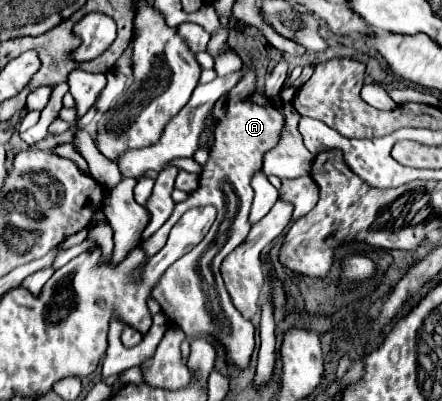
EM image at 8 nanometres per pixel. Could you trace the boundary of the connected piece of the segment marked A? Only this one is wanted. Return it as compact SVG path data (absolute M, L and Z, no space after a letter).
M244 65L242 71L244 75L240 83L236 83L236 87L232 87L232 91L228 93L226 115L216 123L216 143L212 145L210 159L200 173L198 189L192 191L186 201L176 203L174 213L168 217L168 221L142 243L142 251L146 255L156 255L168 237L170 225L174 225L174 221L178 221L188 209L198 205L214 205L218 209L218 217L208 235L190 253L180 257L164 271L150 297L158 301L170 325L180 327L186 337L214 337L226 349L226 363L232 363L238 369L246 369L254 353L254 327L232 307L230 295L224 289L220 275L220 263L250 233L252 225L248 221L248 215L254 199L250 179L256 169L262 167L262 155L280 141L280 131L284 127L282 111L278 111L274 103L268 97L260 95L256 89L256 69L252 65Z

